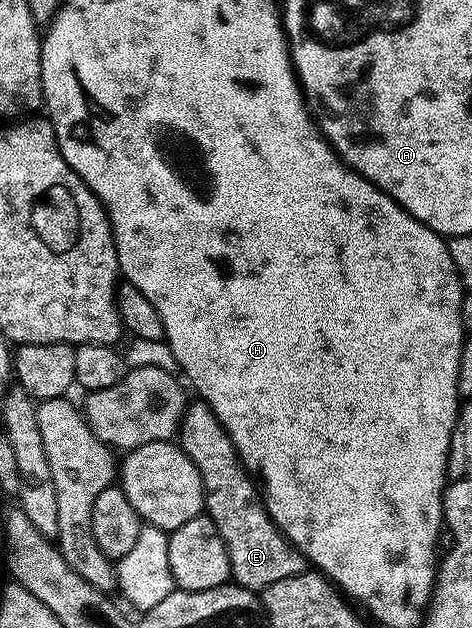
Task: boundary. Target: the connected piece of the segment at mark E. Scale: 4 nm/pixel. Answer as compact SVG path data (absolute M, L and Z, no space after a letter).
M192 399L183 411L177 443L185 450L185 454L189 454L193 466L197 466L201 474L205 512L215 523L225 542L231 580L243 588L248 588L250 592L259 594L264 588L273 586L273 582L281 582L281 578L293 578L305 571L303 556L271 521L271 515L267 513L264 497L256 481L239 461L229 434L203 400Z

